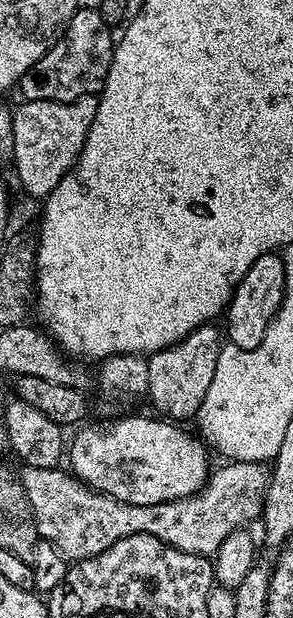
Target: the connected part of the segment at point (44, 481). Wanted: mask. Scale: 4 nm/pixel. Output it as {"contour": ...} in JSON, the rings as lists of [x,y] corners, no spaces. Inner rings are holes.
{"contour":[[[228,461],[211,472],[207,483],[196,492],[184,499],[166,501],[158,505],[130,505],[118,501],[114,497],[104,495],[101,491],[95,491],[87,483],[81,483],[67,470],[60,471],[56,467],[30,467],[21,466],[18,478],[26,497],[30,501],[30,509],[36,518],[36,532],[41,539],[53,543],[68,561],[81,559],[93,559],[98,553],[110,549],[114,541],[122,541],[122,537],[130,537],[138,533],[146,533],[158,537],[164,544],[179,551],[203,555],[215,556],[218,545],[226,541],[231,531],[241,530],[251,519],[259,520],[262,515],[261,508],[264,506],[264,494],[268,492],[269,472],[258,463],[242,463]]]}

